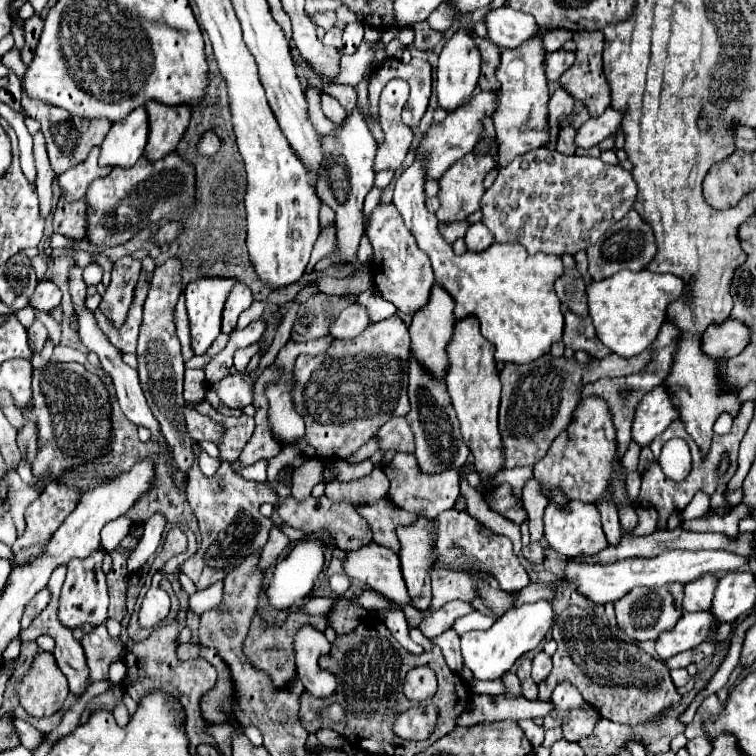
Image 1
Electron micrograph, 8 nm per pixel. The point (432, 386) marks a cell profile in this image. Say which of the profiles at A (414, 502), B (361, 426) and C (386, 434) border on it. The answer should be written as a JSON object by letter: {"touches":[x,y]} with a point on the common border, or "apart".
{"A":{"touches":[431,473]},"B":{"touches":[407,387]},"C":{"touches":[412,433]}}

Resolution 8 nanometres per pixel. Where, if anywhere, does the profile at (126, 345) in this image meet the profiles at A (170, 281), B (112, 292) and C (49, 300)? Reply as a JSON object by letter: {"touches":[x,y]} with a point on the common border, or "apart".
{"A":{"touches":[142,316]},"B":{"touches":[128,310]},"C":"apart"}

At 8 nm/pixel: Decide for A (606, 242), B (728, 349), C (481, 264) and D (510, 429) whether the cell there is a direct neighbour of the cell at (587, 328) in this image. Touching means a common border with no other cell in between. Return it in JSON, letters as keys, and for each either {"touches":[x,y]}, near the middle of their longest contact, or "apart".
{"A":"apart","B":"apart","C":{"touches":[563,325]},"D":{"touches":[602,357]}}

